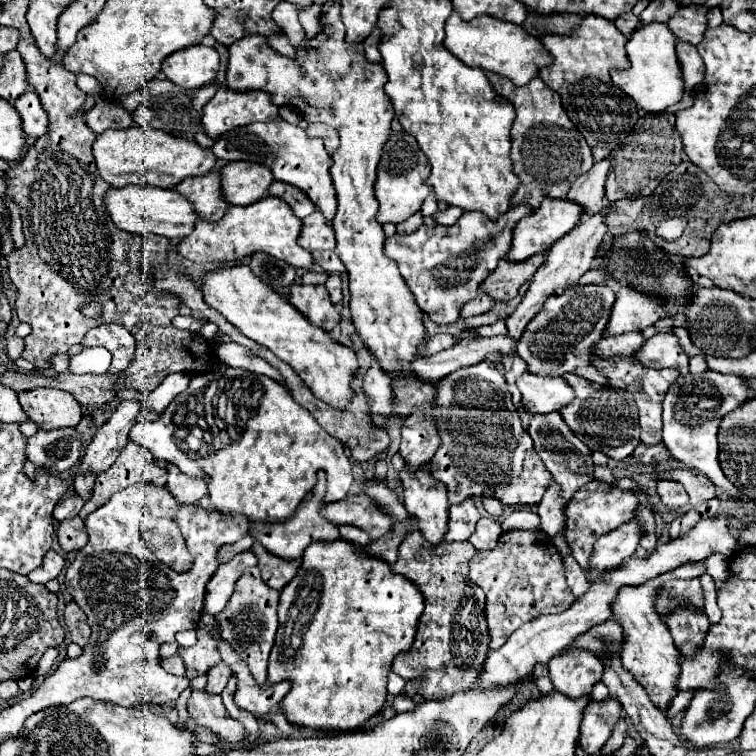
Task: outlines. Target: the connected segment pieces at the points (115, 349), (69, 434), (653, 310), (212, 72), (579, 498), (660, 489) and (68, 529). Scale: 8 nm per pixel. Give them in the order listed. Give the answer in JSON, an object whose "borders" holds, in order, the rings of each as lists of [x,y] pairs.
{"borders":[[[[99,325],[93,331],[87,333],[85,347],[105,347],[111,351],[113,361],[107,373],[117,375],[121,371],[125,371],[129,367],[129,363],[133,363],[133,355],[135,355],[135,337],[123,327],[123,325]]],[[[73,427],[55,431],[39,429],[27,439],[27,459],[33,461],[35,467],[49,467],[51,471],[63,473],[81,459],[85,445],[83,435]]],[[[621,287],[617,291],[617,299],[613,303],[611,317],[603,335],[607,337],[629,331],[643,331],[651,327],[659,317],[665,317],[667,313],[669,311],[665,311],[659,299],[651,299],[637,291],[631,291],[629,287]]],[[[193,45],[169,55],[163,61],[163,73],[183,89],[201,89],[211,83],[219,69],[219,53],[207,45]]],[[[591,481],[587,491],[577,491],[571,497],[571,501],[565,509],[565,515],[567,515],[565,539],[567,539],[567,545],[571,547],[571,555],[581,565],[585,575],[591,573],[589,559],[591,559],[593,543],[597,541],[597,537],[601,537],[603,533],[609,533],[609,531],[617,529],[621,523],[629,521],[637,503],[639,503],[639,499],[633,495],[633,491],[623,491],[617,485],[609,485],[609,483],[601,483],[601,481]]],[[[671,479],[659,481],[657,483],[657,493],[661,495],[663,505],[667,505],[671,509],[679,509],[679,507],[689,503],[689,497],[687,497],[685,489],[681,487],[681,483],[673,483]]],[[[73,517],[73,519],[65,519],[59,525],[57,531],[57,539],[59,545],[63,547],[63,551],[79,551],[85,543],[87,543],[87,531],[85,531],[85,521],[81,517]]]]}

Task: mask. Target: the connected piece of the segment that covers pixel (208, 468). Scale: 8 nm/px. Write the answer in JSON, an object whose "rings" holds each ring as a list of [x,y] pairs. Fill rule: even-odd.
{"rings":[[[233,367],[195,375],[187,391],[179,393],[157,421],[137,423],[129,438],[149,449],[155,459],[171,461],[187,475],[201,475],[203,469],[211,507],[223,513],[241,513],[249,521],[283,523],[289,519],[313,489],[319,469],[327,473],[325,501],[345,498],[353,483],[351,461],[341,441],[323,431],[281,383]],[[189,413],[197,415],[195,425],[187,419]],[[191,433],[197,435],[197,441],[201,439],[197,447],[187,445]]]}

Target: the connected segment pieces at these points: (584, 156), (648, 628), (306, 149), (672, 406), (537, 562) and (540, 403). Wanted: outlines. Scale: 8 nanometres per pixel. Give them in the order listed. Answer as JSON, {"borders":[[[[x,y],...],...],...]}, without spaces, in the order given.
{"borders":[[[[487,71],[489,81],[495,85],[495,93],[509,99],[515,105],[517,117],[511,129],[511,161],[513,171],[519,177],[521,185],[513,197],[515,203],[527,199],[533,209],[539,207],[543,197],[567,197],[573,181],[587,173],[593,167],[591,147],[585,137],[573,127],[571,119],[565,115],[561,97],[545,87],[541,77],[533,77],[527,85],[515,87],[509,79],[503,79],[497,73]]],[[[703,563],[677,567],[677,571],[669,571],[665,575],[659,575],[657,579],[651,579],[649,583],[643,583],[643,587],[621,587],[621,591],[617,591],[617,599],[613,601],[613,617],[621,623],[623,629],[621,661],[625,669],[629,669],[635,675],[635,679],[645,687],[645,691],[653,699],[653,705],[661,711],[665,711],[671,699],[677,695],[679,651],[673,643],[673,637],[669,635],[669,627],[657,615],[657,607],[655,607],[657,595],[667,581],[691,579],[691,577],[699,577],[701,573],[705,573]]],[[[269,121],[269,123],[251,123],[227,131],[225,135],[221,135],[221,139],[215,141],[211,151],[223,161],[253,161],[253,163],[263,161],[263,165],[267,165],[273,171],[273,177],[277,181],[291,183],[303,189],[309,195],[309,199],[323,211],[325,219],[327,221],[333,219],[337,201],[335,201],[331,175],[329,175],[331,157],[323,147],[323,139],[319,137],[311,139],[301,127],[291,125],[287,121]]],[[[705,371],[701,375],[687,373],[685,377],[679,377],[673,389],[667,391],[667,397],[663,401],[663,443],[671,451],[673,459],[681,461],[685,467],[693,471],[707,475],[719,489],[731,495],[733,505],[741,511],[745,511],[749,503],[739,497],[739,489],[721,471],[717,431],[719,431],[721,419],[729,411],[735,411],[737,407],[741,407],[741,403],[749,401],[751,397],[755,397],[755,391],[749,387],[747,379],[739,375]]],[[[513,529],[499,537],[495,549],[477,551],[469,561],[469,579],[487,595],[485,619],[489,625],[489,649],[497,649],[509,635],[541,615],[561,613],[575,601],[565,581],[565,569],[551,537],[543,531]]],[[[527,373],[517,379],[517,387],[529,413],[559,411],[573,401],[573,387],[565,383],[565,377],[543,377]]]]}

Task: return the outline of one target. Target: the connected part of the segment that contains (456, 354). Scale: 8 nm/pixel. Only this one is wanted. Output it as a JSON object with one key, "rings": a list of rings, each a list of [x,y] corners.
{"rings":[[[509,335],[465,337],[441,353],[435,353],[431,357],[427,357],[427,355],[417,357],[413,361],[415,365],[419,365],[415,375],[417,375],[417,379],[425,379],[427,383],[437,383],[439,379],[457,371],[459,367],[467,367],[467,365],[483,361],[489,353],[517,355],[517,341],[511,339]]]}

